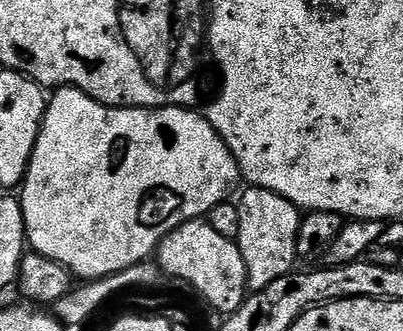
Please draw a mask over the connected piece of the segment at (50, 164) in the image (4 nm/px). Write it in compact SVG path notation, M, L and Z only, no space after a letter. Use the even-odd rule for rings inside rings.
M62 87L54 95L57 96L54 99L52 96L45 108L45 119L41 123L41 132L29 162L29 172L25 174L24 184L19 191L19 198L25 218L28 246L36 254L46 255L51 261L66 267L69 274L78 280L102 279L134 267L137 263L146 262L167 237L167 233L191 219L208 216L215 205L226 202L228 195L225 194L239 183L237 162L231 149L227 149L223 137L215 133L215 129L200 110L187 107L105 107L73 87Z

